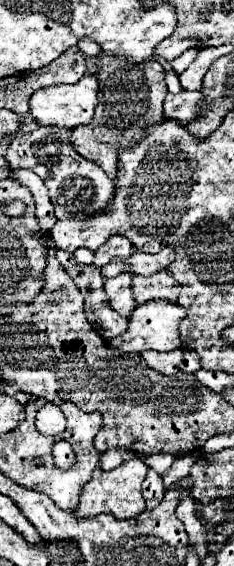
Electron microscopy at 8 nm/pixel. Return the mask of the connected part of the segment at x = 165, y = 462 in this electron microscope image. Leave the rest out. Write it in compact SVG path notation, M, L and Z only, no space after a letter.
M157 453L157 455L147 455L145 457L145 463L155 469L159 475L165 475L169 471L169 467L173 465L177 457L175 455L167 455L167 453Z

